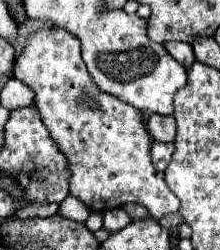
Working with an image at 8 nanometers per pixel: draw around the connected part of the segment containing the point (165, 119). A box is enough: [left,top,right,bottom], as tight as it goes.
[147,114,175,142]

